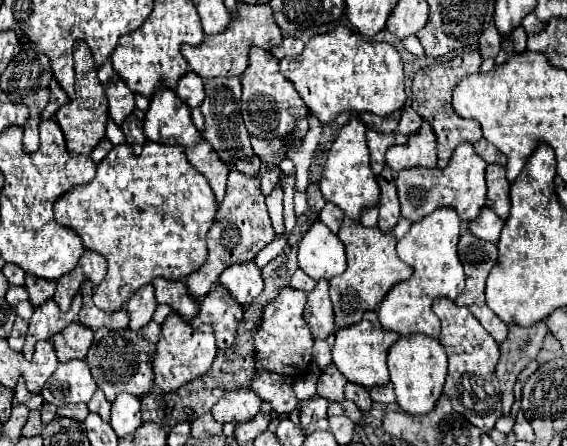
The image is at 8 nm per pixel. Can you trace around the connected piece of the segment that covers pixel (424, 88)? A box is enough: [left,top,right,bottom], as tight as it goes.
[412,51,482,167]

